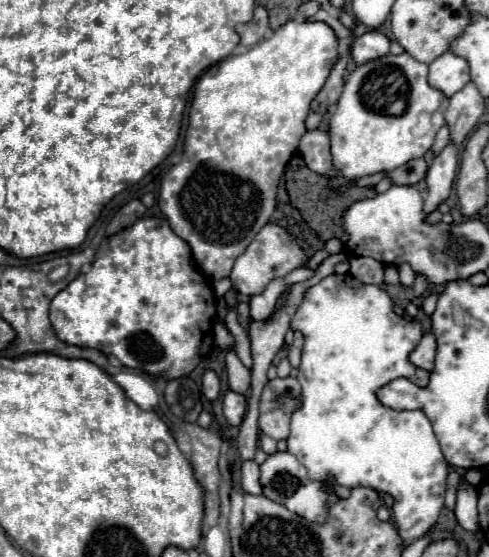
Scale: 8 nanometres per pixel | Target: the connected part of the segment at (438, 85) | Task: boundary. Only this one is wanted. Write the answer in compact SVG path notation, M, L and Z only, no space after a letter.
M445 51L429 65L429 85L447 97L455 95L469 83L469 65L463 57Z

